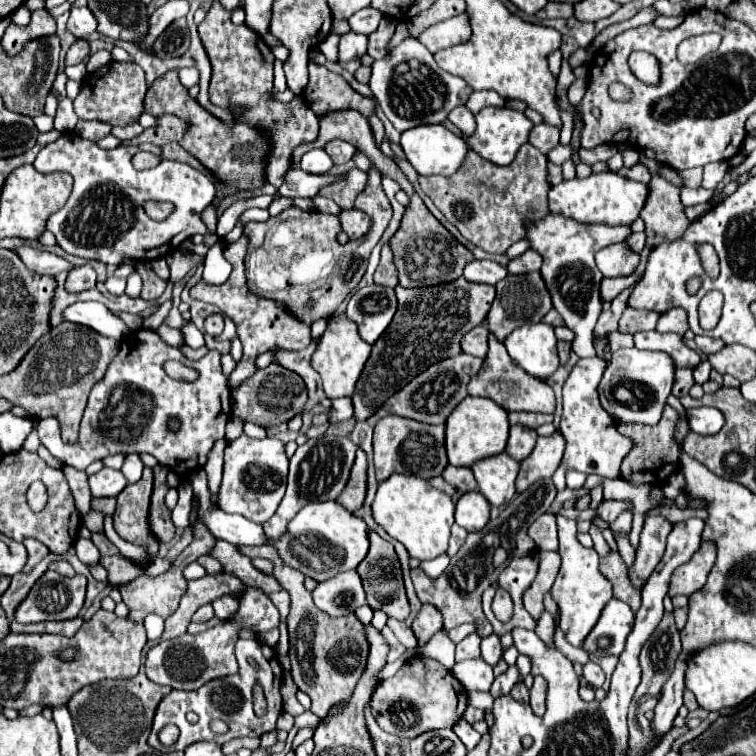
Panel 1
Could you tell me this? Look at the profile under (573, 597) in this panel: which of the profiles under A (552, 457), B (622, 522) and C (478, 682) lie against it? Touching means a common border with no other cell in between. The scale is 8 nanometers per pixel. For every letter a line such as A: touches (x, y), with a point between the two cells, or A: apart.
A: apart
B: apart
C: apart

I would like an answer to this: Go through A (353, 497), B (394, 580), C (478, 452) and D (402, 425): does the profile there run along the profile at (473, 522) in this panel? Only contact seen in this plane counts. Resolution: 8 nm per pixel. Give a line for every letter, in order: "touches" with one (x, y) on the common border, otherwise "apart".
A: apart
B: apart
C: apart
D: apart

